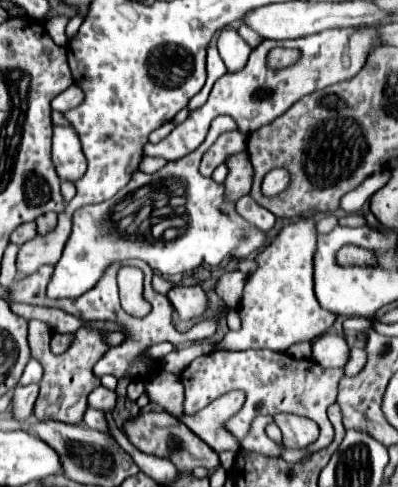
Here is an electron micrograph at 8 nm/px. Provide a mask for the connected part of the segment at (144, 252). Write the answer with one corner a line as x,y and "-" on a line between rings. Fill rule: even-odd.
217,116
211,123
205,141
187,157
169,161
163,169
155,173
135,171
135,175
131,175
131,181
111,201
79,207
79,211
75,211
73,215
73,233
63,249
61,259
55,265
47,295
51,299
75,299
83,295
101,279
103,271
113,261
137,257
143,259
153,271
167,277
193,271
203,263
215,267
231,255
237,259
245,259
263,249
265,233
249,225
235,211
235,205
223,199
223,185
199,173
199,161
203,153
215,143
215,139
223,131
233,130
238,129
231,117
-
173,197
183,197
183,235
155,235
153,227
171,217
167,213
173,211

